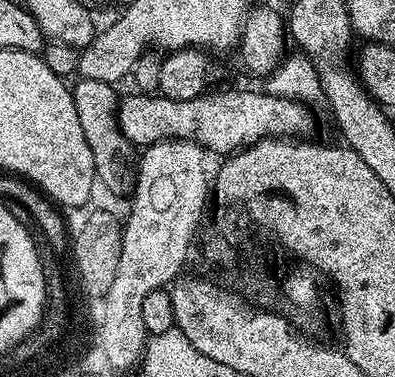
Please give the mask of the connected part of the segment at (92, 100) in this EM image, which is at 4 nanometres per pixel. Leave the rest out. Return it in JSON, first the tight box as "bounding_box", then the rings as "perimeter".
{"bounding_box":[72,78,136,193],"perimeter":[[[88,78],[79,79],[77,83],[72,88],[76,114],[80,114],[80,127],[84,129],[84,138],[88,138],[88,146],[92,150],[95,177],[100,181],[101,187],[103,184],[110,192],[129,193],[132,188],[132,165],[136,160],[136,148],[118,129],[120,92],[114,89],[117,87],[109,80]]]}

